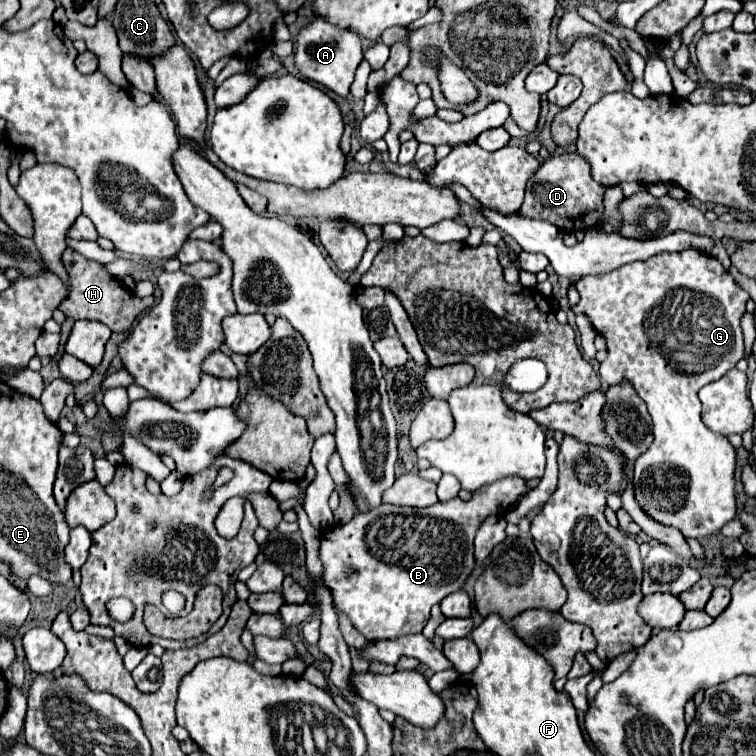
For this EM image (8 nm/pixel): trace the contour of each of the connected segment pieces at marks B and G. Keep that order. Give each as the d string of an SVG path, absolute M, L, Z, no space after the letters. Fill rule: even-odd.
M511 475L473 491L469 501L455 497L425 509L383 503L369 513L357 513L347 525L325 531L321 535L321 561L325 565L325 583L333 591L337 607L349 615L353 627L357 627L367 641L397 639L409 633L421 633L429 619L431 607L443 597L459 591L471 575L475 567L473 537L477 533L477 525L481 525L481 521L489 517L493 509L509 509L525 493L529 493L527 481Z
M685 251L685 253L661 253L655 255L647 261L633 261L627 265L617 267L615 271L609 271L605 275L589 275L589 277L581 277L575 283L577 291L579 291L579 303L575 307L571 307L571 311L575 315L587 315L589 321L593 323L595 331L599 331L605 341L607 341L607 359L601 363L599 375L607 385L619 385L623 381L629 381L633 385L633 389L637 391L637 395L647 403L649 407L649 415L653 419L653 435L655 441L653 445L647 449L647 453L643 453L637 461L635 461L635 479L633 479L633 487L635 487L635 499L639 501L639 505L659 523L663 525L671 525L677 527L685 537L705 537L705 535L713 535L717 533L725 523L729 523L731 519L735 519L735 449L733 445L727 441L727 437L717 435L713 431L709 431L703 421L701 421L701 401L697 397L699 389L705 387L707 383L713 383L717 379L721 379L729 369L733 369L737 365L737 361L741 361L745 357L745 347L743 347L743 333L741 333L741 315L745 313L745 303L749 299L749 293L743 291L733 275L713 257L713 255L705 255L705 253L693 253L693 251Z

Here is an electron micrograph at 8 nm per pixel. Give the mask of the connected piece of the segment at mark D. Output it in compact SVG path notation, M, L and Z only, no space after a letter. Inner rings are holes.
M561 153L551 155L541 163L535 175L527 181L525 199L521 205L521 213L525 217L545 219L565 231L575 229L593 229L601 223L603 215L603 193L605 187L597 185L589 173L589 165L577 157L577 153Z

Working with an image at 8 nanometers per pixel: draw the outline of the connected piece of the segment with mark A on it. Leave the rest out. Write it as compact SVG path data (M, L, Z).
M313 17L311 23L305 29L301 29L301 33L297 35L295 65L297 65L299 73L305 79L321 83L323 87L331 89L339 97L349 95L349 87L353 83L355 69L359 67L361 61L363 61L363 53L361 53L359 35L349 29L337 29L335 25L329 25L327 21L323 21L321 17Z

